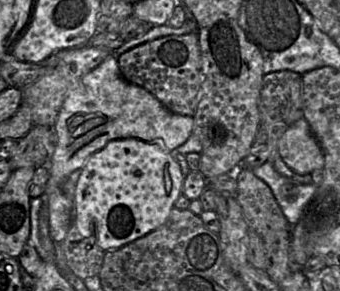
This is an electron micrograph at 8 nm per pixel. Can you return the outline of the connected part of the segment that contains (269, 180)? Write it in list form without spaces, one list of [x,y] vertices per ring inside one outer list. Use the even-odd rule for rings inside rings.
[[[270,161],[251,171],[270,187],[287,221],[294,226],[300,220],[318,186],[313,183],[302,184],[281,175]]]

